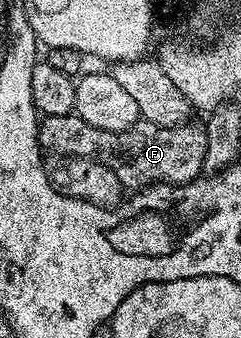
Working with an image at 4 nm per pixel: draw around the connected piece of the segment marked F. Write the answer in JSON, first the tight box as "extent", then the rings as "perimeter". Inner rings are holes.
{"extent":[37,112,207,192],"perimeter":[[[76,112],[63,116],[44,116],[37,127],[42,151],[67,158],[93,158],[119,176],[126,191],[136,192],[155,182],[180,184],[202,177],[207,156],[207,132],[204,125],[160,126],[139,120],[123,132],[107,132],[87,124]]]}

